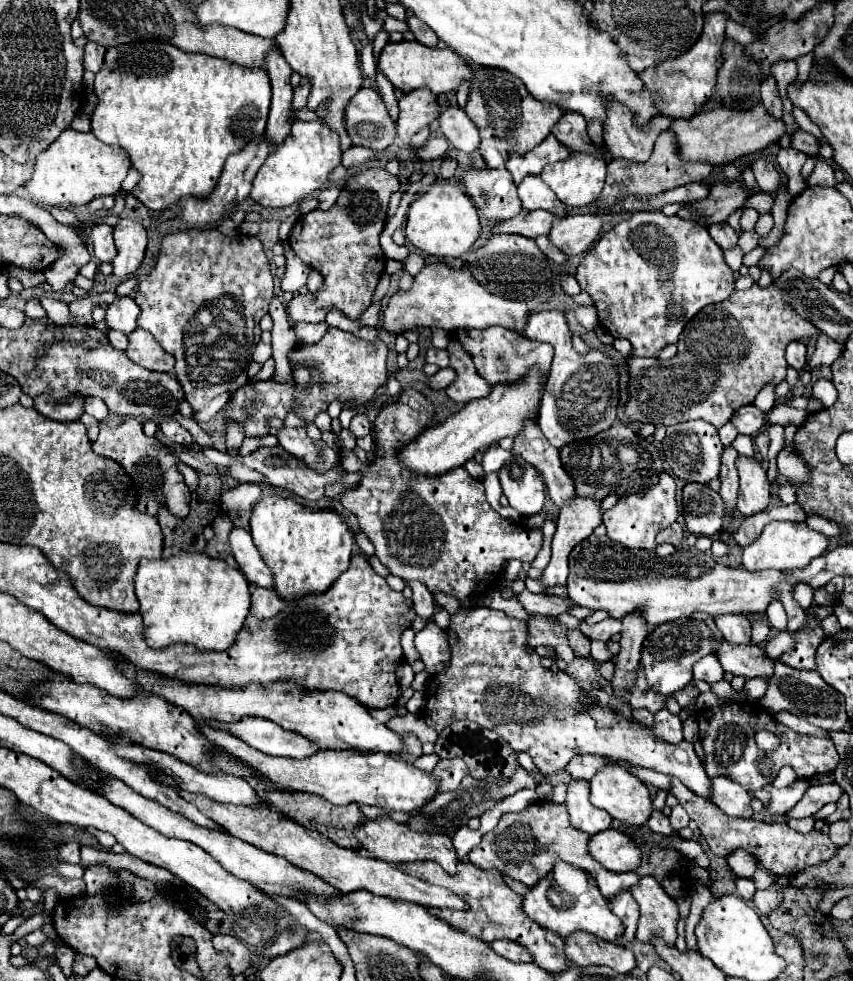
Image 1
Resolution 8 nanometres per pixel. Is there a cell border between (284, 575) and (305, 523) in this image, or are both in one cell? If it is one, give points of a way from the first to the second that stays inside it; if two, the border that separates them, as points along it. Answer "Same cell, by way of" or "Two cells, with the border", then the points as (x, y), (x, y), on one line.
Same cell, by way of (284, 574), (301, 567)

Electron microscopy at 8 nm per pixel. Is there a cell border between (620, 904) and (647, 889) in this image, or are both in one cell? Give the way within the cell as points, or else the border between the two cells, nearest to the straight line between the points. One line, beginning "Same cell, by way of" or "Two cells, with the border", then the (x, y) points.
Two cells, with the border (630, 891), (631, 895), (633, 896), (633, 899), (635, 899), (636, 901), (636, 904), (639, 904), (640, 907), (640, 919), (638, 922), (635, 938)

